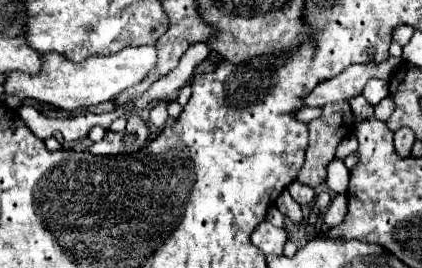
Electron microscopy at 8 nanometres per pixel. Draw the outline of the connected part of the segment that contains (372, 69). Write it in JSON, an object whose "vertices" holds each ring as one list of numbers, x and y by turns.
{"vertices":[[390,56,386,61,379,64,371,61,367,65,351,65,343,73,339,73,337,77,319,83,301,101,303,101,303,105,313,105,313,107,321,107,321,105,333,103,333,101,345,101,353,95,359,95,363,91,365,83,373,77,384,80,390,79,398,67,401,67,401,64,404,64,402,57]]}

